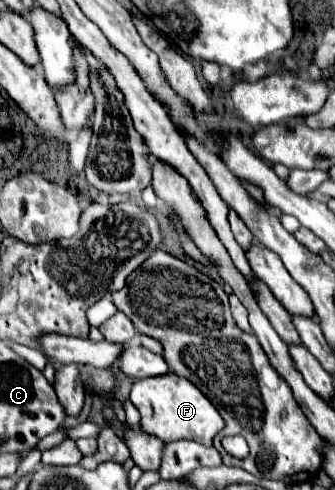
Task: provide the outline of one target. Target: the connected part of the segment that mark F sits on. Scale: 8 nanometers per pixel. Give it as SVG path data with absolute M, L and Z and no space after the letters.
M166 373L160 377L146 377L132 385L130 401L138 407L142 415L142 429L160 437L162 441L172 439L192 439L202 445L212 445L214 435L224 429L224 419L216 407L206 399L206 395L188 379L176 373Z

